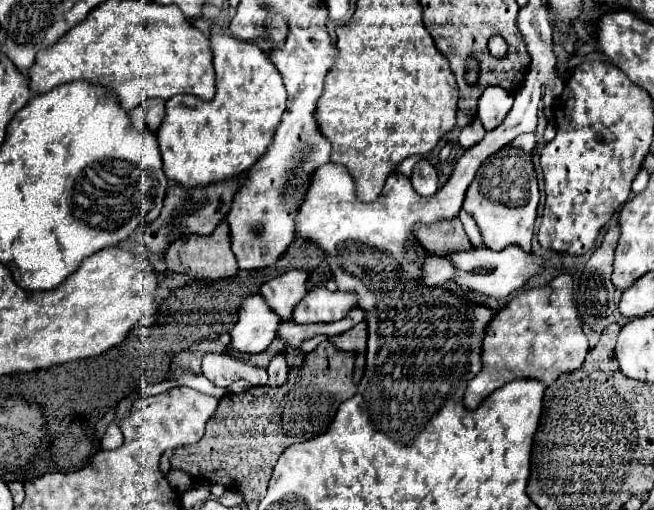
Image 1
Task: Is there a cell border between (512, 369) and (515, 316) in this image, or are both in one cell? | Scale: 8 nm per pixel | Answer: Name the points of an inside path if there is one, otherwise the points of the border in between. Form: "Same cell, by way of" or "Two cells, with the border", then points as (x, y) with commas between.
Same cell, by way of (503, 340)

